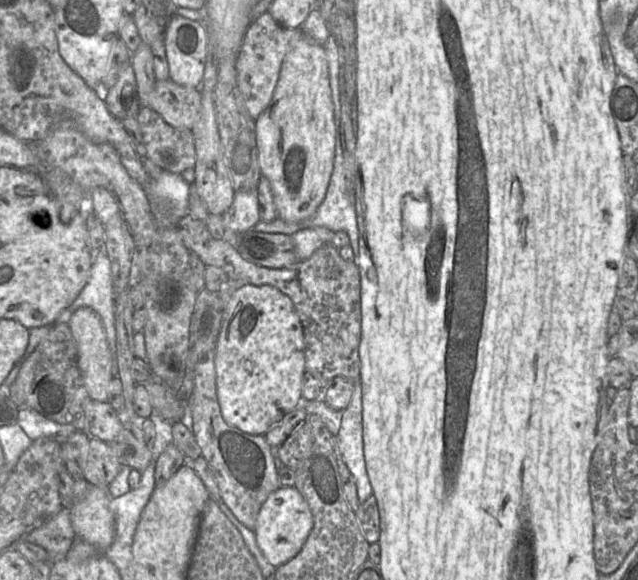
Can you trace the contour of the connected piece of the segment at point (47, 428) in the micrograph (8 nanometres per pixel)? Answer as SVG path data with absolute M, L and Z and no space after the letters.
M29 408L19 409L17 424L33 441L38 438L50 438L63 444L76 432L72 425L59 424Z

